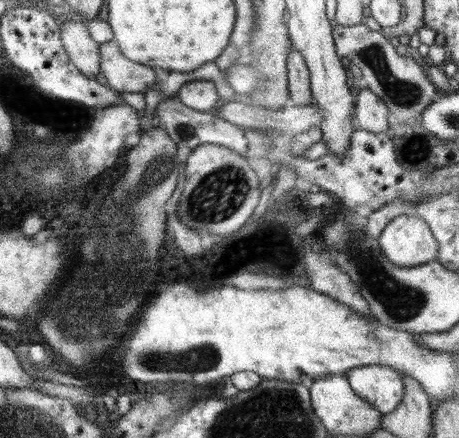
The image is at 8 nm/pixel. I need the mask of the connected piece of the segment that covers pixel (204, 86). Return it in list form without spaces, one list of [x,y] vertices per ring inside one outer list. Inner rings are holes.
[[[205,80],[185,82],[175,97],[186,107],[199,112],[211,112],[219,98],[214,83]]]

